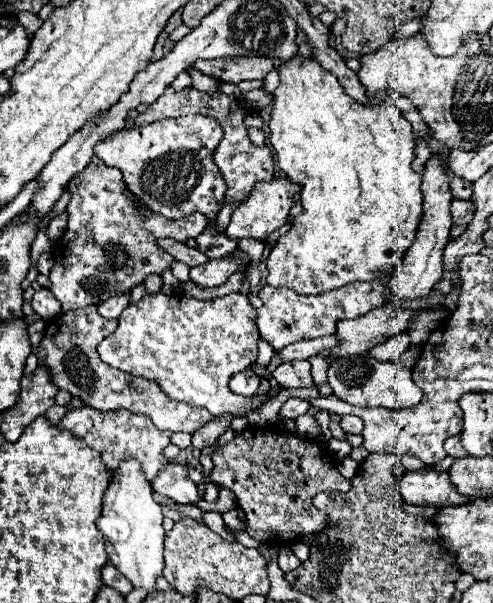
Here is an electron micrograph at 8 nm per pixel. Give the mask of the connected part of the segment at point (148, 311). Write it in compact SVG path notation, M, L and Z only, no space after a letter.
M185 292L145 294L139 302L129 304L121 312L117 330L101 340L97 352L105 364L111 364L113 368L129 372L133 376L157 382L159 388L163 388L163 392L169 394L173 400L187 402L191 406L201 406L215 416L219 414L245 416L247 412L257 410L263 402L259 402L257 398L233 394L229 389L229 380L233 374L245 370L257 360L259 332L255 318L257 314L253 306L241 292L211 300L197 300L193 296L187 298Z

